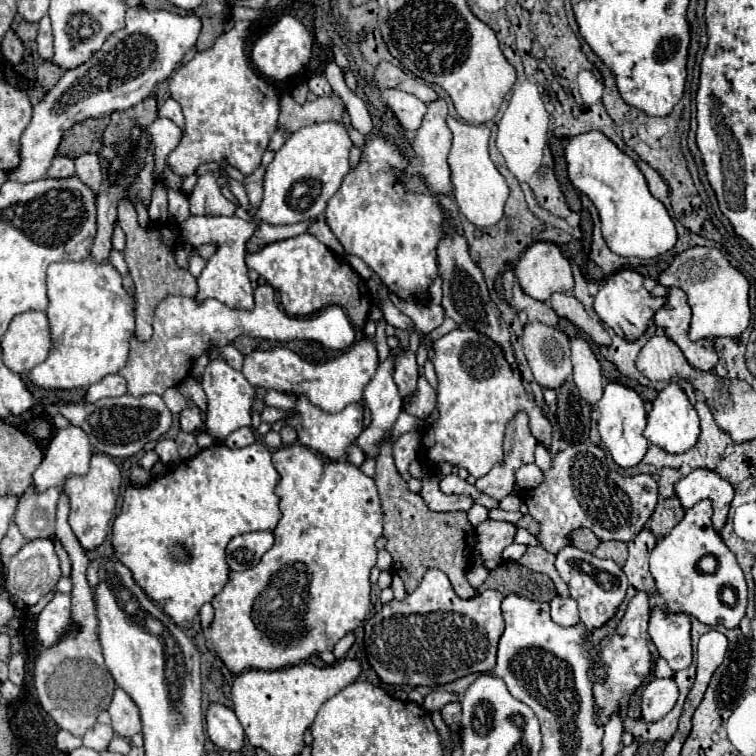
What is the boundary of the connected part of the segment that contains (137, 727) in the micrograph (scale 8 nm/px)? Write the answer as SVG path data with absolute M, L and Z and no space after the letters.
M121 687L115 689L113 701L107 711L111 715L111 725L113 725L115 733L119 733L121 737L131 739L135 733L141 731L139 707L135 705L135 701L131 701L131 697Z

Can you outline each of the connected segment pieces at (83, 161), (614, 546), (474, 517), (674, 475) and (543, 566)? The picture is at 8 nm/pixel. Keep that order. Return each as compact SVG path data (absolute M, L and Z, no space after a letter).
M83 153L83 155L75 157L75 173L95 193L99 191L101 181L103 181L103 173L101 173L101 163L99 163L97 153Z
M603 541L603 543L599 543L599 547L595 549L593 555L603 557L603 559L613 559L617 565L625 565L627 543L623 543L623 541Z
M473 505L473 507L467 511L469 523L471 523L473 527L477 527L479 523L483 523L483 521L489 517L489 511L491 511L491 509L487 509L487 507L483 507L483 505Z
M665 467L659 473L659 495L661 497L671 497L675 493L675 483L681 479L681 471L679 469L671 469Z
M529 547L527 553L519 559L519 563L525 565L525 567L529 567L529 569L533 569L533 571L539 571L539 573L549 575L553 579L555 587L557 587L557 593L561 597L569 597L569 587L561 579L559 571L555 569L555 555L553 553L545 551L543 547Z

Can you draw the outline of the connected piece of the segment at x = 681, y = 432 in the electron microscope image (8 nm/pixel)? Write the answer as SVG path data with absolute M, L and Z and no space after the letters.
M669 383L663 391L659 391L657 399L653 401L653 407L647 417L647 427L645 427L645 437L649 443L659 445L661 449L669 453L685 453L691 449L699 437L699 415L691 401L687 399L685 391L681 389L679 383Z

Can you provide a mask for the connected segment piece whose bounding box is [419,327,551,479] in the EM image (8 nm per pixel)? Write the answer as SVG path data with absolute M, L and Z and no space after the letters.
M465 327L465 329L453 329L451 333L443 335L441 339L437 339L433 343L433 365L437 371L437 379L439 379L439 389L437 389L437 403L439 403L439 421L435 427L427 427L421 439L421 455L419 461L423 461L425 465L429 465L429 461L433 465L437 465L439 461L447 461L451 465L457 467L465 467L469 471L469 475L473 477L483 477L487 475L495 463L501 463L503 459L503 439L505 439L505 429L507 423L519 413L525 411L529 417L529 429L531 435L539 441L539 445L543 445L545 449L549 449L551 445L551 423L545 417L545 413L541 411L541 407L535 403L533 393L529 393L521 381L521 377L515 377L511 365L505 359L505 353L501 349L501 345L497 345L495 341L491 341L487 335Z

